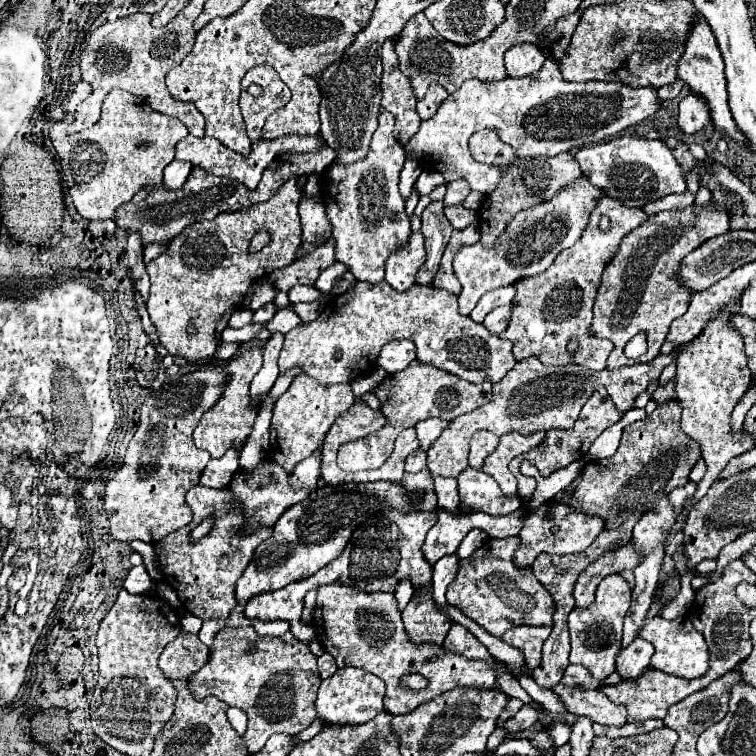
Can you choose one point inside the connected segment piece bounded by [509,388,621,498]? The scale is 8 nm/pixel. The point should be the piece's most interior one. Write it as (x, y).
(559, 447)

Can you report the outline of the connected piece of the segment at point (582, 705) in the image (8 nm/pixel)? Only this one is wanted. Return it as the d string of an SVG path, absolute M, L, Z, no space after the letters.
M557 684L553 688L561 700L565 702L567 710L575 716L589 716L597 724L605 726L625 726L627 724L627 708L625 704L611 704L609 696L603 696L599 690L579 690L567 688Z

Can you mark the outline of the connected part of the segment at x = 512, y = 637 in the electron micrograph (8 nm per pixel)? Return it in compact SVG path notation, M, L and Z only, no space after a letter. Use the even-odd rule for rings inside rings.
M517 626L503 634L503 642L521 648L525 652L527 668L533 670L539 664L537 658L541 658L541 646L547 640L549 632L549 626Z

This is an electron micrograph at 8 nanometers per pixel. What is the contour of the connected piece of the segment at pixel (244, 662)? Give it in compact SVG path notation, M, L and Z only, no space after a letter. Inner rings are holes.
M241 626L241 628L223 628L215 634L213 638L213 646L209 652L209 660L205 662L205 666L191 674L187 680L187 688L189 692L201 700L201 694L213 694L219 700L223 700L227 706L237 706L241 708L247 718L249 718L249 726L245 732L245 744L249 754L257 754L267 738L271 734L277 732L285 732L285 734L299 734L301 730L305 730L315 718L315 696L317 696L317 688L321 684L319 678L319 670L317 670L317 656L309 650L309 646L305 642L299 642L291 632L287 632L285 636L259 636L253 626ZM257 646L255 652L245 652L247 648Z

